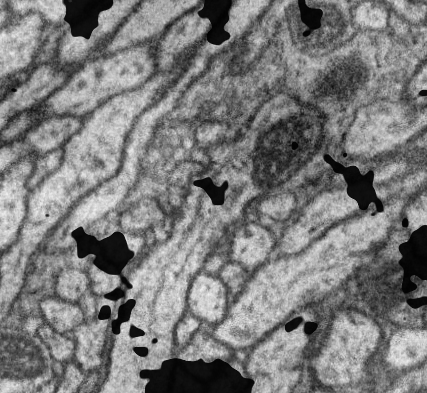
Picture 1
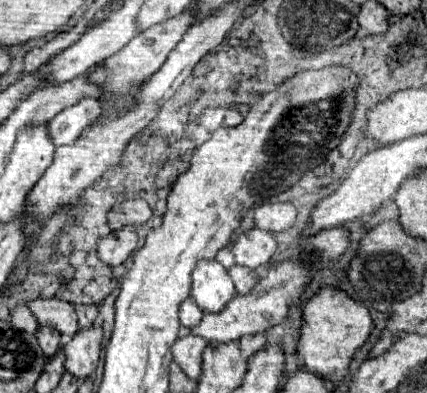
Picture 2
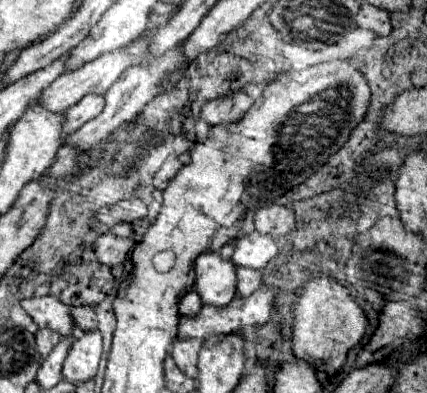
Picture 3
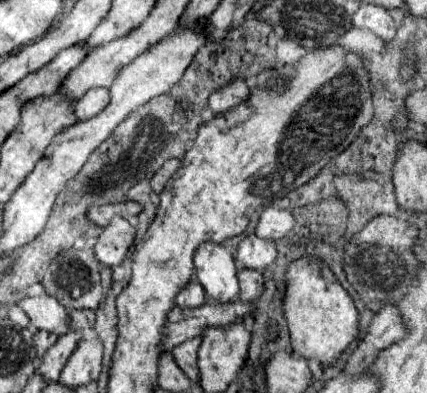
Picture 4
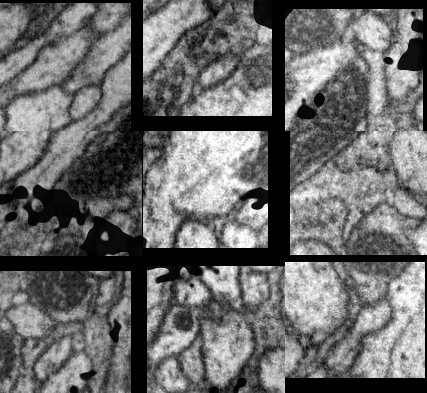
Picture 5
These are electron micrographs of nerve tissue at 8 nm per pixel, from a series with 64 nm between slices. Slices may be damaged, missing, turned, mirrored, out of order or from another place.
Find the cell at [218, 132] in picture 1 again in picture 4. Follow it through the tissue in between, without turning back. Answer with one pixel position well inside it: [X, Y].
[224, 99]

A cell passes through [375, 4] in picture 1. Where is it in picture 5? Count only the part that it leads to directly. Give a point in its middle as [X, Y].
[371, 29]

